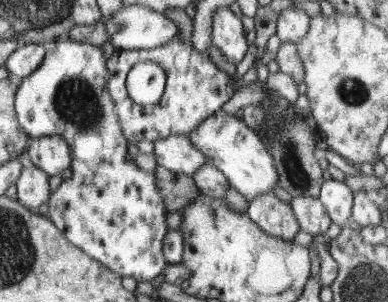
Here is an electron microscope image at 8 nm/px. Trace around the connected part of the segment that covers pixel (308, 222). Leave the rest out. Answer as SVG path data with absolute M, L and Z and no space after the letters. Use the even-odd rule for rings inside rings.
M293 198L290 205L294 208L301 230L313 235L323 235L331 226L332 220L317 198Z

